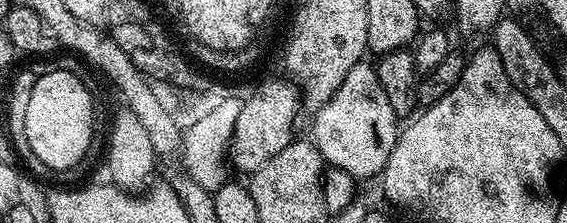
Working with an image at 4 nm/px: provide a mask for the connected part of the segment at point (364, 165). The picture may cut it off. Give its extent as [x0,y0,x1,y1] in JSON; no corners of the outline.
[311,61,399,181]

